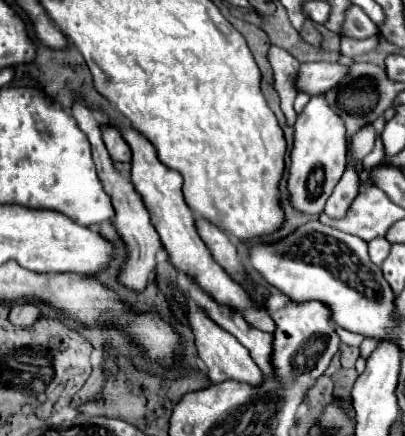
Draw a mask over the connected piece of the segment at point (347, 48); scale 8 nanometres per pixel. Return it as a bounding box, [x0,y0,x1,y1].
[340,37,378,57]

